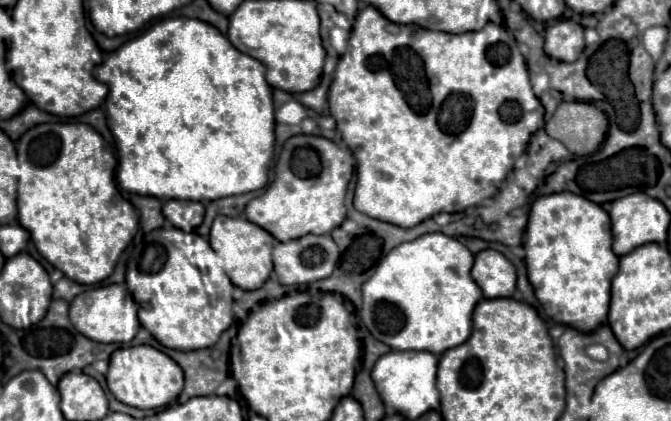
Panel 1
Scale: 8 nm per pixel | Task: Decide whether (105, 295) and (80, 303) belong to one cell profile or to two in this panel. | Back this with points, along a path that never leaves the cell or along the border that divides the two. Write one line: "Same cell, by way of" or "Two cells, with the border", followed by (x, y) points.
Same cell, by way of (91, 295)

